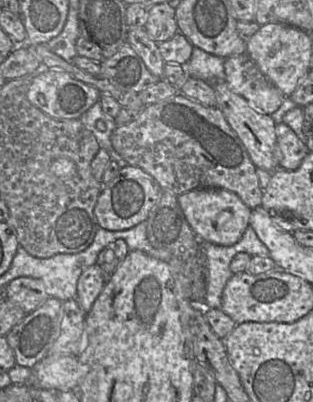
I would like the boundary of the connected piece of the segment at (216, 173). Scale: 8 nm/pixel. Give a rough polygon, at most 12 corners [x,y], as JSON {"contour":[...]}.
{"contour":[[177,93],[111,143],[176,196],[264,191],[223,112]]}

